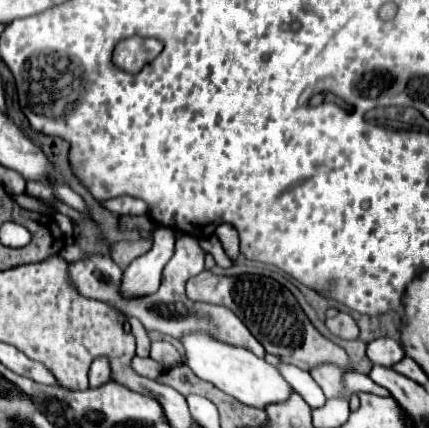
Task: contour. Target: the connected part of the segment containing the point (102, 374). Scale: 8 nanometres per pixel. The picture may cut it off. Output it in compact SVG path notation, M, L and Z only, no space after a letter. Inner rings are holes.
M97 359L89 371L89 387L97 389L109 381L109 365L107 359Z

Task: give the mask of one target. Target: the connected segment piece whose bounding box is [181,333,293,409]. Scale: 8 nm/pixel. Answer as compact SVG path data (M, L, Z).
M205 333L201 335L187 335L181 339L185 353L187 353L187 367L201 377L203 381L213 383L215 387L219 387L221 391L225 391L227 395L235 397L237 401L243 401L245 405L253 405L257 409L265 409L271 403L283 403L291 397L293 387L281 377L281 373L269 365L265 359L255 357L251 351L247 349L239 349L239 347L231 347L231 345L223 345L219 341L215 341L213 337L207 337Z

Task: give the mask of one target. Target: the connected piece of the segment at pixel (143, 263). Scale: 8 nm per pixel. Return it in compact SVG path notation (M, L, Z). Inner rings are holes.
M167 227L153 229L153 247L149 253L137 257L125 271L121 279L119 293L123 297L145 297L153 295L161 283L161 271L173 257L173 231Z

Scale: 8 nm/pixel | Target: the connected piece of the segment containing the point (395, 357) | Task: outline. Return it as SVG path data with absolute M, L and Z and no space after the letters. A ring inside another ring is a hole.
M381 337L367 345L367 357L377 365L393 367L395 363L399 363L405 357L405 353L403 353L403 347L399 345L399 341Z

